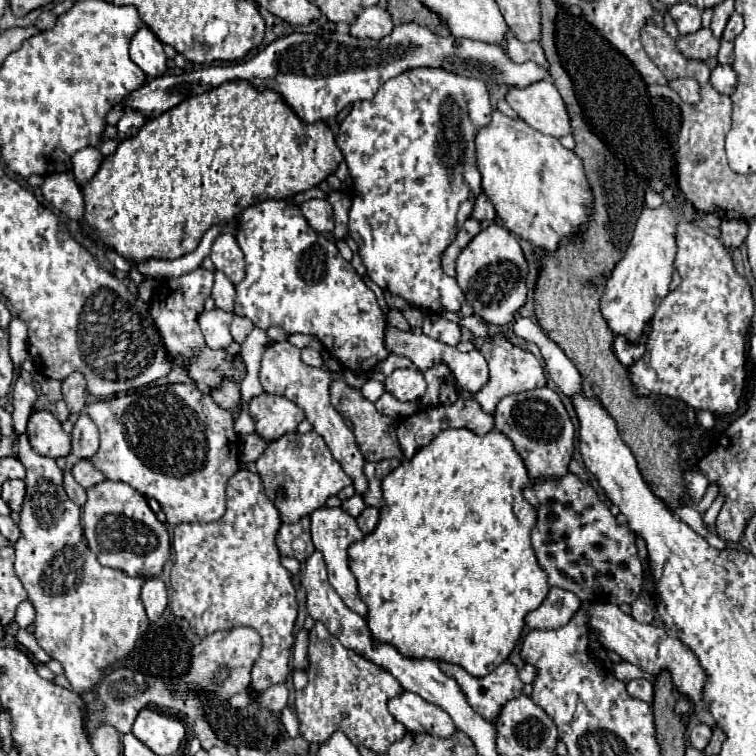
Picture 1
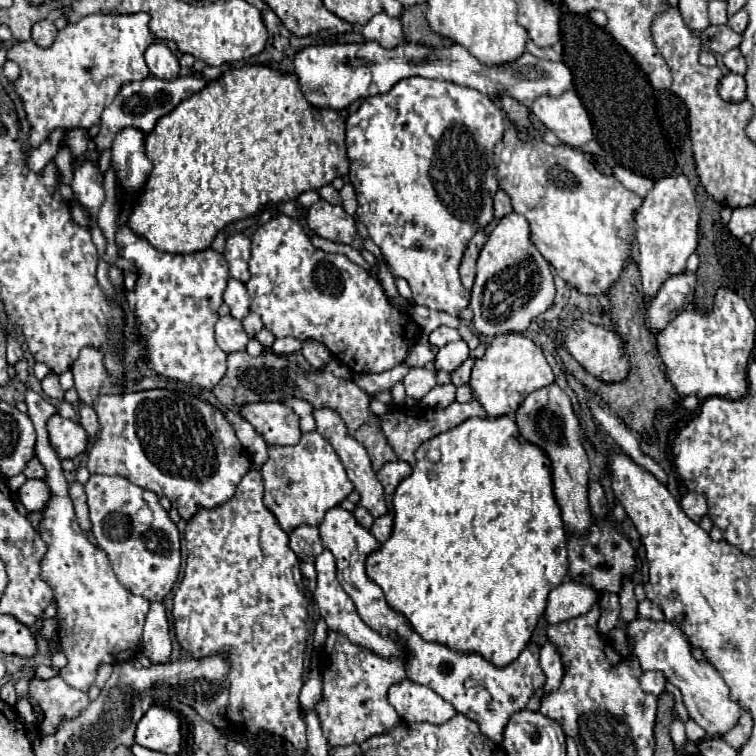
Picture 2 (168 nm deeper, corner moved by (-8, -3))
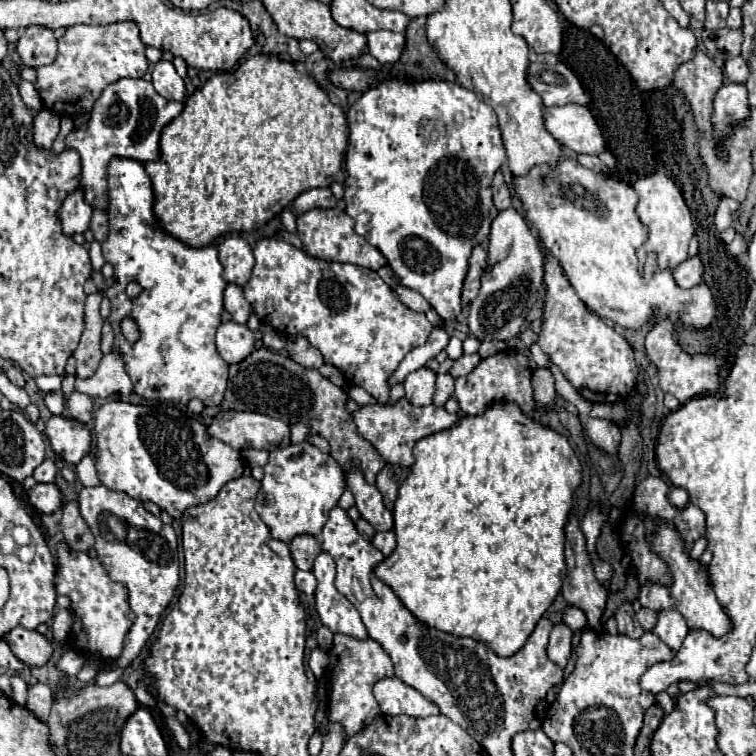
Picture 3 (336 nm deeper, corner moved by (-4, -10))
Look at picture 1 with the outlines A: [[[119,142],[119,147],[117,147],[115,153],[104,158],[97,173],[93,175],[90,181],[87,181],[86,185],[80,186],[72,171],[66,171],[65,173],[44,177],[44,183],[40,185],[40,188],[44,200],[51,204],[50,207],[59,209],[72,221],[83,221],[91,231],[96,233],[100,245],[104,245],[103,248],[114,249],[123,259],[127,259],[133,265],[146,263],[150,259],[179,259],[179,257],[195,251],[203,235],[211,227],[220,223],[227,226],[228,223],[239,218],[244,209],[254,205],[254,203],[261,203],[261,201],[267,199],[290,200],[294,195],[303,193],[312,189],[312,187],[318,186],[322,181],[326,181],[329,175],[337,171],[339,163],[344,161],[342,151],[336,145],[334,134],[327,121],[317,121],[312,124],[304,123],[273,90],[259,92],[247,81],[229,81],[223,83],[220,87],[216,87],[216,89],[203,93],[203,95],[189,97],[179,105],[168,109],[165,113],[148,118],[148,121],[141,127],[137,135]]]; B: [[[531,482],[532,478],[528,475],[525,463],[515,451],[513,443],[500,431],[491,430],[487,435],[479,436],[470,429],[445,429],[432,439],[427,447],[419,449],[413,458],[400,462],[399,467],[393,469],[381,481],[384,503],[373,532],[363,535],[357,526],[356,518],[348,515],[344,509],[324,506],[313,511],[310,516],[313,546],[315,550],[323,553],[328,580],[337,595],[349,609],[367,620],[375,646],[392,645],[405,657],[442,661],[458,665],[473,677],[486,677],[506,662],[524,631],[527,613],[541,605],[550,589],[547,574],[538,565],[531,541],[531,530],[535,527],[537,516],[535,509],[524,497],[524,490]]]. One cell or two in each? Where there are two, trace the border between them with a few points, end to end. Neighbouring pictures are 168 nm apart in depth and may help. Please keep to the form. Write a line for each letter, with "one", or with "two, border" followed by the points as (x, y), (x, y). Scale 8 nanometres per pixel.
A: two, border (82, 186), (83, 203), (83, 220)
B: two, border (364, 535), (347, 549), (347, 563), (354, 576), (358, 595), (366, 607), (365, 616)

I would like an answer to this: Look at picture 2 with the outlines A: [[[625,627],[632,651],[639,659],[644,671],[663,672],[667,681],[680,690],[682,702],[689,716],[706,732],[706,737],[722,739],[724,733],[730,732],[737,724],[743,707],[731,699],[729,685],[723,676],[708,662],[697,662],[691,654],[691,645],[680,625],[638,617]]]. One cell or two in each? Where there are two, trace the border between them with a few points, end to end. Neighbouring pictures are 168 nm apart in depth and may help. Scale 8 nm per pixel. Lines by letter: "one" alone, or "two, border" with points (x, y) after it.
A: one

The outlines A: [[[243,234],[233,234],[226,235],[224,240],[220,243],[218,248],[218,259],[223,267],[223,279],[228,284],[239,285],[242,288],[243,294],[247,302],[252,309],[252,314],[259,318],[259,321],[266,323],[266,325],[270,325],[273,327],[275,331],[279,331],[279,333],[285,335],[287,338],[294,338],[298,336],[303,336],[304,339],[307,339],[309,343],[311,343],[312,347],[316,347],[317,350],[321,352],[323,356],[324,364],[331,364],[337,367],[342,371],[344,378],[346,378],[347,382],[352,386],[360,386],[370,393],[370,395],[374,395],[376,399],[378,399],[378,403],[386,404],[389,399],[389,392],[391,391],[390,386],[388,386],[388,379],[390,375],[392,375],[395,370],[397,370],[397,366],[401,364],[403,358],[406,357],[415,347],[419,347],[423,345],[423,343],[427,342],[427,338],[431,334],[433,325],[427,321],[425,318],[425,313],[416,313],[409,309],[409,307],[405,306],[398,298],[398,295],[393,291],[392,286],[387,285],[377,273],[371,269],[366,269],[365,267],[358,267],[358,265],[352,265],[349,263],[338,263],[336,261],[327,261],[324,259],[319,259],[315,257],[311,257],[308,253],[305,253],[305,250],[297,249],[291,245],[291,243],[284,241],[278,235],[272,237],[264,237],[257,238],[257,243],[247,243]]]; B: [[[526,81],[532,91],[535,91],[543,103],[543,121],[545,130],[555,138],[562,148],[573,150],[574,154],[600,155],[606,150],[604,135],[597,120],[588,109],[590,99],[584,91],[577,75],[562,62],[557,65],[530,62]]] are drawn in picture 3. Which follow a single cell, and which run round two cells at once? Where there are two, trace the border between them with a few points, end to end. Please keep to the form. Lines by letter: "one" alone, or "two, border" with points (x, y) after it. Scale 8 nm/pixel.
A: two, border (252, 243), (251, 249), (254, 263), (250, 276), (241, 287)
B: two, border (587, 106), (571, 102), (544, 107)

